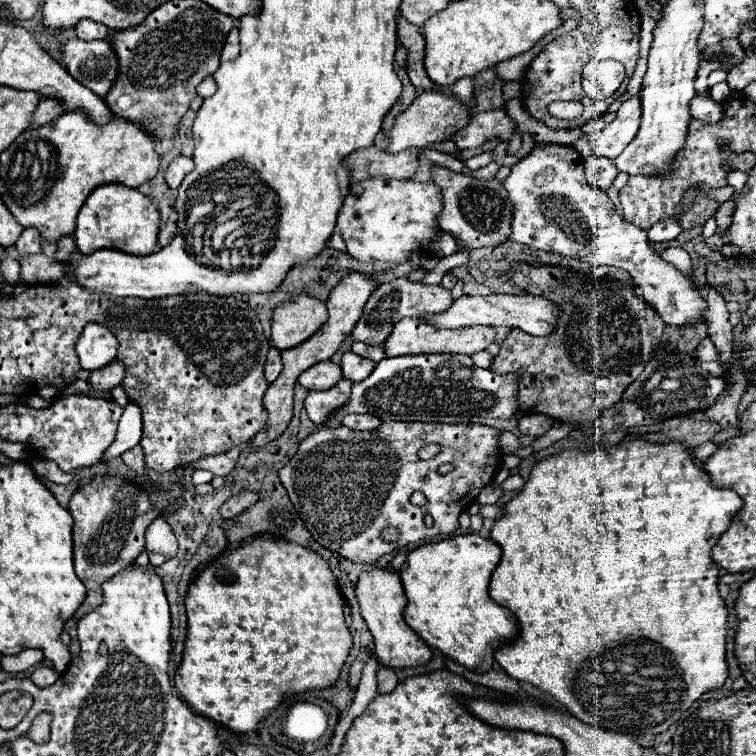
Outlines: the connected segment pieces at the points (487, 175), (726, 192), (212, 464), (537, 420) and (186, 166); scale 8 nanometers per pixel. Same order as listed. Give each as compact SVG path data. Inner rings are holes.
M491 161L491 163L487 165L487 167L483 167L483 169L477 169L477 171L473 171L473 173L471 173L471 177L475 177L475 179L485 179L485 181L489 181L489 179L493 179L493 177L495 177L497 169L499 169L499 165Z
M722 187L710 190L707 196L722 204L731 198L733 192L732 187Z
M235 447L235 449L229 449L227 453L221 453L221 455L203 457L203 459L199 459L199 461L195 461L193 467L195 467L195 469L209 469L213 475L225 477L227 473L231 473L231 469L235 469L239 453L241 453L241 449ZM207 465L209 465L209 467L207 467Z
M531 413L531 415L521 415L519 417L519 431L523 435L529 435L529 437L545 435L551 429L551 425L553 425L553 419L545 417L545 415Z
M179 155L169 163L169 167L165 171L165 181L171 189L177 189L181 185L181 181L185 179L185 175L191 171L193 171L193 159Z

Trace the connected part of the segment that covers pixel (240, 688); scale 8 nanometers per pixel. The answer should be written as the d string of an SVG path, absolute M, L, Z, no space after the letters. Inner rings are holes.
M253 537L247 539L243 543L239 543L239 547L231 553L225 553L221 557L217 557L215 561L211 561L211 565L189 585L189 593L185 599L185 607L187 607L187 639L185 639L185 649L183 649L183 661L175 673L175 685L177 691L181 693L181 697L201 715L217 721L219 725L235 731L235 733L249 733L257 729L257 723L261 723L265 717L269 717L277 705L281 703L281 699L285 695L295 695L301 691L309 691L309 689L325 689L335 685L341 667L349 655L351 649L351 633L345 621L345 599L339 593L337 587L337 579L333 575L333 571L329 569L327 561L323 557L319 557L319 553L295 545L295 543L287 543L287 541L275 541L275 539L263 539L263 537Z

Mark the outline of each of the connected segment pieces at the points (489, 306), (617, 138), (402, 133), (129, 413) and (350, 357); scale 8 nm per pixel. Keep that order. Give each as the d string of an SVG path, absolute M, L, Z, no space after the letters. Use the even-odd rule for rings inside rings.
M517 293L517 295L485 295L485 297L463 295L463 297L455 299L447 311L437 313L437 315L427 313L423 319L427 319L429 325L449 327L449 329L469 327L469 325L491 325L491 327L507 325L507 327L517 327L529 335L549 335L557 323L557 315L559 315L559 309L551 301L547 301L543 297Z
M641 93L629 97L617 111L617 117L601 131L589 133L589 143L595 155L615 159L631 143L641 121Z
M425 91L421 93L403 113L399 113L393 121L393 127L389 131L389 145L387 145L387 153L399 153L405 149L423 149L429 147L433 143L441 143L445 139L449 139L455 131L459 131L463 125L467 125L469 121L469 109L465 105L461 105L457 99L453 99L451 95L445 95L441 91Z
M129 403L121 415L119 421L119 429L117 429L117 437L115 443L107 449L107 453L103 453L101 463L107 463L113 457L123 455L127 449L135 447L141 441L141 431L143 431L143 419L139 413L139 405Z
M347 351L343 353L343 359L341 359L341 369L343 369L343 377L347 377L349 381L363 381L371 375L375 363L373 361L367 361L367 357L359 357L357 353L353 351Z

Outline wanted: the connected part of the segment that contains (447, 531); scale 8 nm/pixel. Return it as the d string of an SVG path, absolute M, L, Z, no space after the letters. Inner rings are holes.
M383 421L383 423L379 425L379 429L375 429L375 431L353 431L353 429L347 429L347 427L343 427L343 425L339 425L339 427L335 427L335 429L331 429L331 427L321 427L321 429L317 429L315 433L311 433L309 437L305 437L305 439L299 443L299 451L297 451L297 453L291 457L291 461L279 471L279 479L281 479L283 487L287 489L287 493L289 493L289 497L291 497L291 503L297 507L297 511L299 511L299 515L301 515L305 527L307 527L307 529L311 531L311 535L315 537L315 541L319 541L325 549L329 549L329 551L333 551L333 553L337 553L337 555L349 559L349 561L355 561L355 563L373 563L373 561L379 559L381 555L393 553L393 551L397 551L397 549L401 549L401 547L415 545L415 543L429 543L429 539L437 539L437 537L447 537L447 535L451 535L451 533L457 529L457 517L459 517L463 511L467 511L471 503L475 503L479 491L493 481L493 477L495 477L495 473L497 473L499 469L501 469L501 449L499 449L499 445L497 445L497 429L495 429L495 427L487 427L487 425L481 425L481 423L451 425L451 423ZM427 443L439 443L439 445L443 445L443 451L441 451L437 457L423 461L423 459L419 459L417 451L419 451L423 445L427 445ZM441 463L453 463L455 469L453 469L449 475L437 475L437 467L439 467ZM415 491L421 491L421 493L427 497L427 505L425 505L423 509L409 503L409 497L411 497ZM425 513L429 513L429 515L433 517L433 525L431 525L431 527L427 527L425 521L423 521ZM387 527L397 529L397 533L399 533L399 539L397 539L397 541L391 543L391 541L385 541L385 539L381 537L381 533L383 533Z

